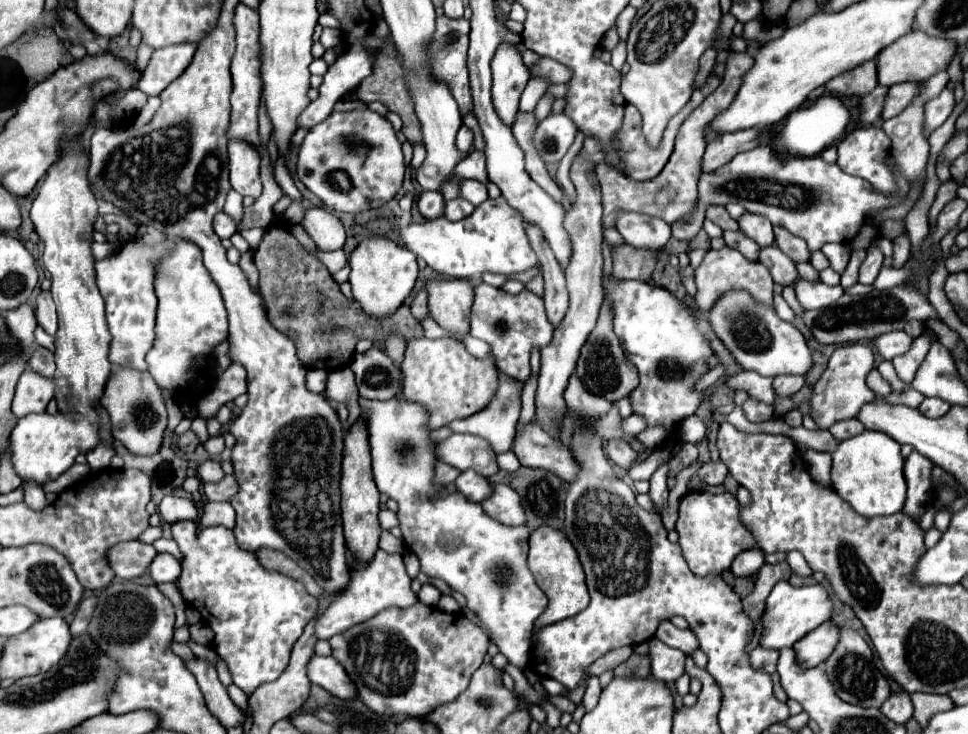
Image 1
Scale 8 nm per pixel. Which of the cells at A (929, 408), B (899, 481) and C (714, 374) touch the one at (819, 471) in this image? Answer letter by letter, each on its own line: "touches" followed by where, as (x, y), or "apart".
A: apart
B: touches (829, 471)
C: apart

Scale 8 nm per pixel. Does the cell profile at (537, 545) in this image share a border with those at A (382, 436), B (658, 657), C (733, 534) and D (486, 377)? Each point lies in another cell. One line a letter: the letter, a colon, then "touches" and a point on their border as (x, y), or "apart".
A: touches (535, 581)
B: apart
C: apart
D: apart

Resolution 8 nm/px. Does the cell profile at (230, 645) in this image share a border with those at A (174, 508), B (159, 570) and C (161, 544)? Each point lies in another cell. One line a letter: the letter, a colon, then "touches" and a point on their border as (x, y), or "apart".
A: touches (182, 519)
B: touches (180, 573)
C: touches (179, 548)

